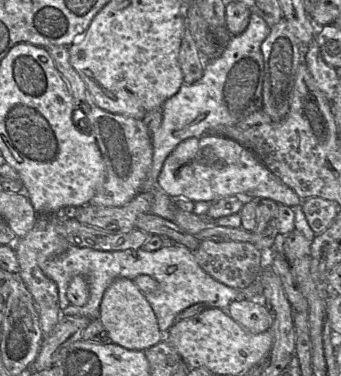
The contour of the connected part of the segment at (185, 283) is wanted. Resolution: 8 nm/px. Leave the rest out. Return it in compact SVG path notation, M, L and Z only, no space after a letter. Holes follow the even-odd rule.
M70 245L61 255L43 264L44 274L53 280L58 289L59 308L62 315L83 316L90 320L99 318L100 303L105 290L117 278L134 280L139 275L148 275L160 284L154 293L144 293L152 307L161 332L167 332L175 322L176 316L196 303L203 303L208 308L226 308L241 297L240 290L228 287L207 274L197 263L193 251L184 245L164 245L156 251L146 251L142 247L125 251L100 251ZM76 275L86 278L90 296L83 306L69 303L66 291L71 279Z

